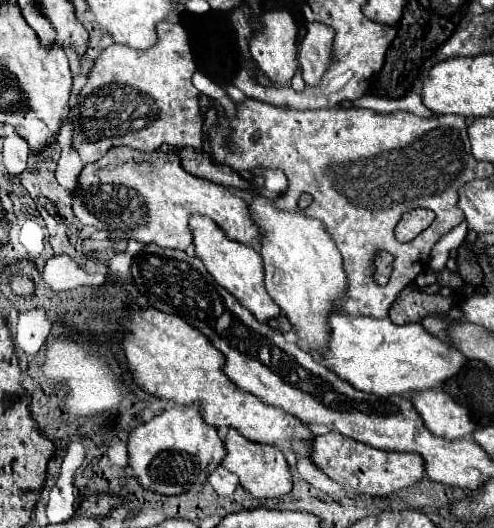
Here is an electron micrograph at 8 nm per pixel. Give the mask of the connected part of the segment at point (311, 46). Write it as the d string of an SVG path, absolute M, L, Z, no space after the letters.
M319 21L307 23L305 35L299 45L299 63L303 69L303 79L307 85L319 83L331 61L331 45L335 31Z

